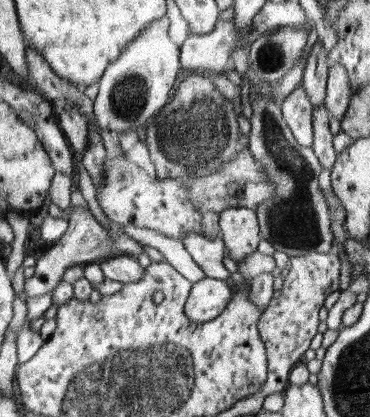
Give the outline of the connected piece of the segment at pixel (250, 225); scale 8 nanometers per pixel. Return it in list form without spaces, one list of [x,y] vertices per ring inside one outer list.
[[[229,208],[219,213],[221,237],[225,240],[226,255],[237,265],[242,259],[258,249],[262,240],[255,210],[249,208]]]

